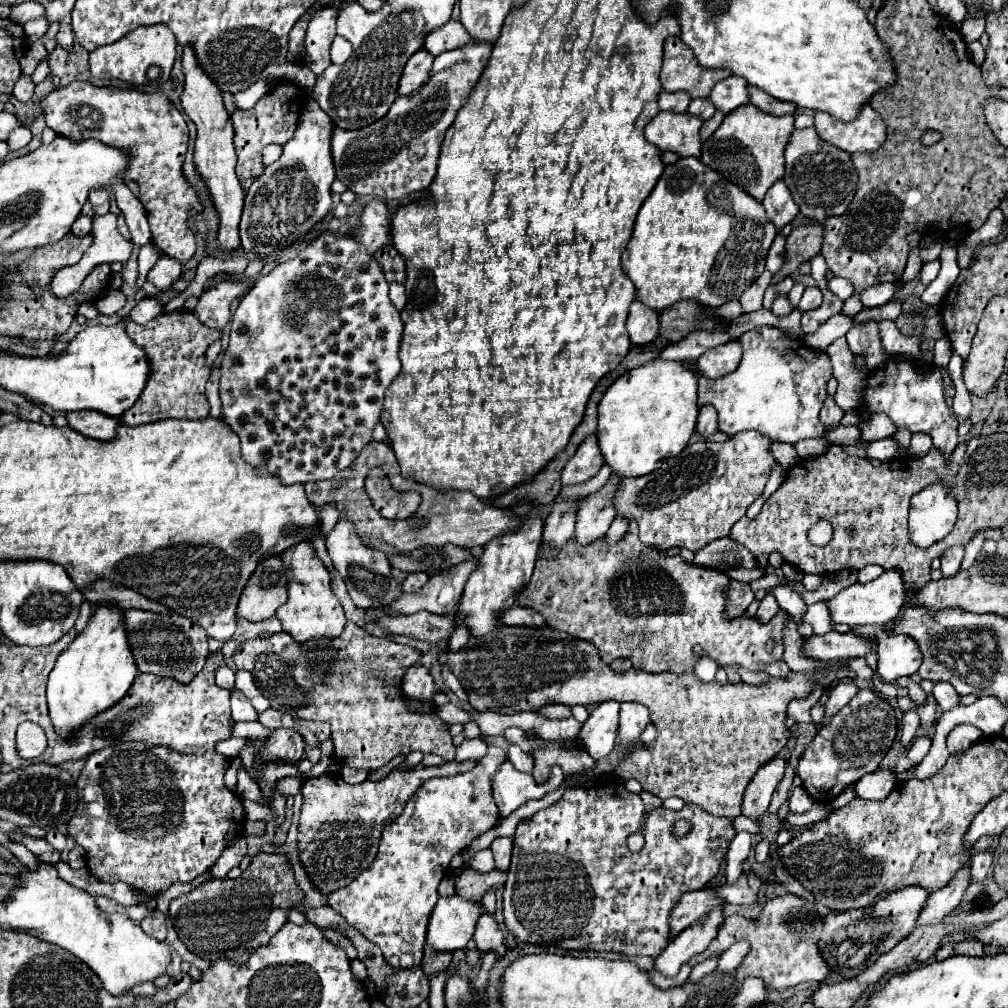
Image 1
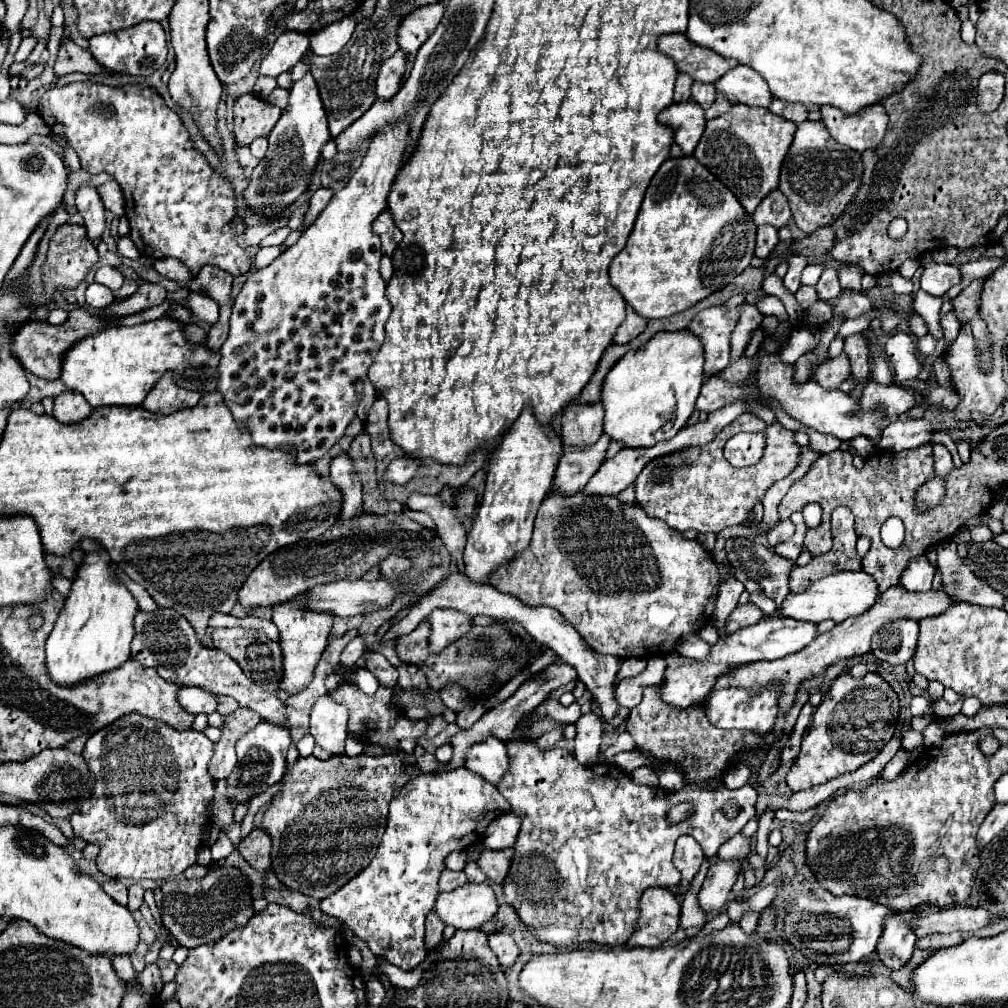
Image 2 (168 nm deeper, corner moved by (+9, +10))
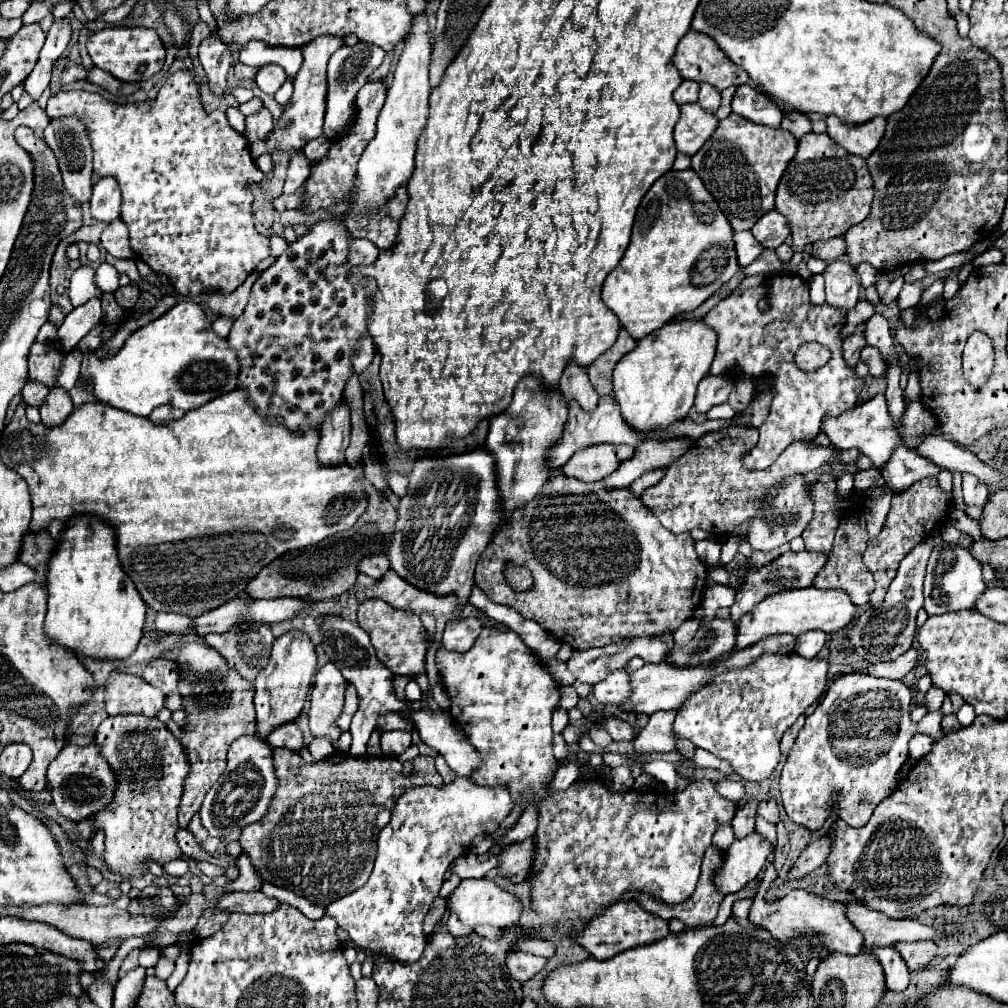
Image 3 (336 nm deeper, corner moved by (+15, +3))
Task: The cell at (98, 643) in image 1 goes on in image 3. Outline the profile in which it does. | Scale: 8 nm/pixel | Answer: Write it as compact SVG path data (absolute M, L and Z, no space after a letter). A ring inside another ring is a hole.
M93 515L65 523L55 553L47 565L49 609L45 633L87 659L127 659L143 633L147 605L125 575L113 539L113 529Z

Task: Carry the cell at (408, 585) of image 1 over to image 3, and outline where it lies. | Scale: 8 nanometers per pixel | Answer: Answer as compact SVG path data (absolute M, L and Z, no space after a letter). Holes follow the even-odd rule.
M369 555L363 557L361 563L357 563L357 569L373 579L381 579L389 571L389 561L385 555Z

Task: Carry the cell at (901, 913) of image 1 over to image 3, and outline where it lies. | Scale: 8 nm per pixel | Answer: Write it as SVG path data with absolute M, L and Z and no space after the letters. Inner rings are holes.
M803 889L789 891L785 897L773 901L773 903L763 901L763 893L759 893L753 899L753 905L749 911L749 921L757 927L771 931L771 935L777 941L795 947L805 959L819 957L819 961L823 961L831 951L857 955L863 947L863 937L845 917L845 907L841 903L831 903L825 897L803 891Z

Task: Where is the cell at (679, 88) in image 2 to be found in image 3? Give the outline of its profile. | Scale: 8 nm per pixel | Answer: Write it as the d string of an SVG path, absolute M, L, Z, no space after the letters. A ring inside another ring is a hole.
M683 81L675 93L673 99L677 105L685 105L685 103L693 103L699 97L699 83L697 81Z

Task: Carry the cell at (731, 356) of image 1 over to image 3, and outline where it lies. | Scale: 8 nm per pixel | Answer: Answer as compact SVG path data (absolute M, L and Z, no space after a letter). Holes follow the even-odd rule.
M779 271L755 289L731 291L703 317L703 321L719 335L717 353L709 371L711 375L737 375L739 379L749 377L755 385L761 377L771 377L773 403L769 417L759 427L759 443L743 459L749 469L771 467L771 463L791 443L813 441L821 433L825 415L841 415L857 405L863 379L857 377L855 369L847 367L841 355L845 315L847 311L837 311L827 303L811 303L809 285L805 279L797 273L793 275L789 271ZM757 297L767 299L769 307L765 311L757 307ZM807 341L817 341L833 351L829 363L813 373L801 371L793 361L793 347Z

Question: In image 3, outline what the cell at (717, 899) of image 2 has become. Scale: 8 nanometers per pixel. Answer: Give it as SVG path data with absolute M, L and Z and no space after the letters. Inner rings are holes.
M753 831L741 841L733 841L733 845L727 849L725 863L721 873L717 875L717 889L723 893L739 891L749 881L753 881L763 865L767 863L767 857L773 853L773 843L767 841L763 835Z

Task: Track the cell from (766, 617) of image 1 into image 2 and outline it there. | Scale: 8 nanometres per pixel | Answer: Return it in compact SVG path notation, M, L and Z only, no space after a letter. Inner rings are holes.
M751 602L739 604L739 606L731 612L731 616L727 618L727 630L733 634L733 632L737 632L737 630L741 630L741 628L747 628L747 626L757 624L761 618L763 618L763 612L761 612L755 604L751 604Z

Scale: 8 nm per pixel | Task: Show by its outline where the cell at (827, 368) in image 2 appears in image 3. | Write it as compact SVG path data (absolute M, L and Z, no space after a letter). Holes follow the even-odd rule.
M865 323L857 325L857 329L855 329L851 335L847 335L847 337L843 339L843 355L845 355L845 361L847 361L849 367L855 367L855 365L859 363L861 347L867 345L865 335L863 335L865 331L861 331L861 327L865 327Z

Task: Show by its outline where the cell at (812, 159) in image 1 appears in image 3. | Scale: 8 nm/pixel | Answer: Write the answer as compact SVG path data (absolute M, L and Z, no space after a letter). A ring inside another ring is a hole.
M807 133L799 139L795 159L785 169L775 197L775 209L789 219L793 247L803 247L815 241L827 241L857 223L861 223L873 201L873 179L865 159L847 153L827 133Z

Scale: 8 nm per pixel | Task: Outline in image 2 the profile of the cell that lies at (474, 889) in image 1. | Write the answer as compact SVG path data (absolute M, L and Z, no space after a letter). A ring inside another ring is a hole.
M507 848L507 850L483 850L479 860L477 860L477 866L487 874L489 880L503 882L505 874L507 874L507 868L509 868L511 854L513 854L513 848Z

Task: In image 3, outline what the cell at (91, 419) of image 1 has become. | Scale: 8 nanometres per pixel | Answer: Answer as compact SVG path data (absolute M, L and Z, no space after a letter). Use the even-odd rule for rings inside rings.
M53 387L45 399L45 403L39 407L41 411L41 423L47 425L47 427L55 427L59 423L63 423L71 411L73 411L73 403L71 403L71 397L65 389L61 387Z

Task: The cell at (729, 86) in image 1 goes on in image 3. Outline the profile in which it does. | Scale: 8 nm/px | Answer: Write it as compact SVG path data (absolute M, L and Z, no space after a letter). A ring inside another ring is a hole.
M741 85L733 97L733 111L753 123L761 123L767 127L777 129L783 119L783 111L761 91Z

